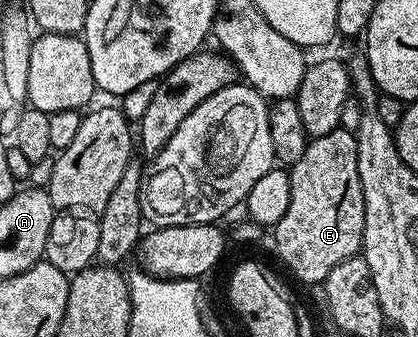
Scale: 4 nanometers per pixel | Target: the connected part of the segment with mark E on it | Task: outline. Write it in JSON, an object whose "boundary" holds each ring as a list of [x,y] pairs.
{"boundary":[[[338,126],[322,136],[314,136],[308,141],[299,162],[288,169],[291,182],[291,202],[287,214],[279,218],[271,235],[277,243],[281,260],[305,284],[320,285],[347,258],[362,251],[361,239],[365,233],[365,199],[363,186],[359,182],[359,162],[357,161],[357,138],[354,133]]]}

